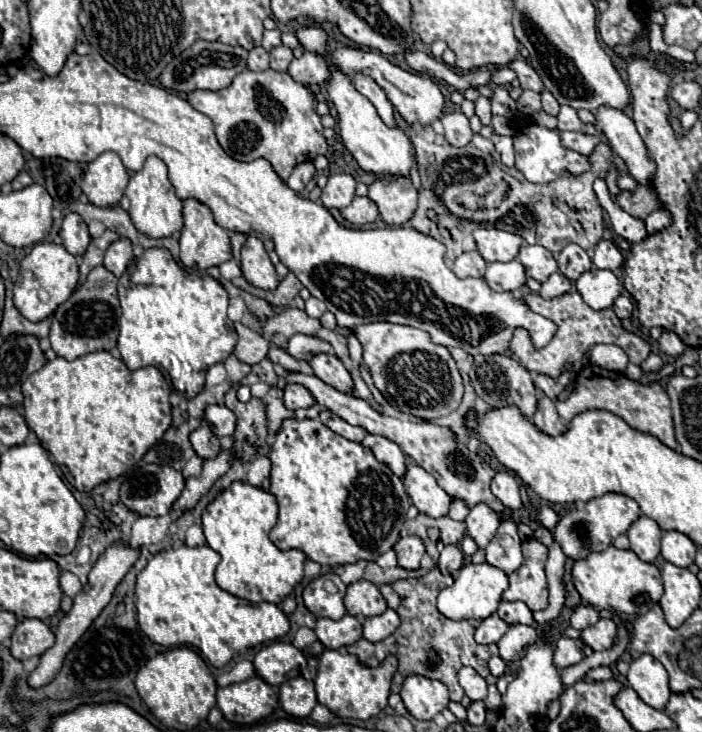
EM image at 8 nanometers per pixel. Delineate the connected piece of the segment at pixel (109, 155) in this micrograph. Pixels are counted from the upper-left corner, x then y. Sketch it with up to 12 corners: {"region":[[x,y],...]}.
{"region":[[115,152],[87,164],[81,190],[95,206],[117,206],[129,172]]}

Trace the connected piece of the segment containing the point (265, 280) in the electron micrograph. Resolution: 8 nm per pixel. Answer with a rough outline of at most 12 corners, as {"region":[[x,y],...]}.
{"region":[[253,234],[241,250],[249,284],[273,290],[279,282],[263,242]]}

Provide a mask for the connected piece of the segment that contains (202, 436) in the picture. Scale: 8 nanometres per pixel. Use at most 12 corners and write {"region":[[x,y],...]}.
{"region":[[209,428],[191,432],[191,444],[199,458],[215,458],[219,438]]}

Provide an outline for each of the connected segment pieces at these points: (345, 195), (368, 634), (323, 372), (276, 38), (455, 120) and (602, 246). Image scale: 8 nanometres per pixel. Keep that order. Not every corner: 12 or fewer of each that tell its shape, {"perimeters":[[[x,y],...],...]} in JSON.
{"perimeters":[[[331,174],[323,188],[325,208],[347,208],[355,198],[351,174]],[[395,610],[363,620],[363,638],[381,642],[399,626]],[[315,354],[313,374],[339,392],[353,380],[335,354]],[[265,30],[263,44],[267,52],[281,46],[281,30]],[[461,112],[443,114],[445,140],[467,146],[473,132]],[[613,242],[595,246],[593,264],[601,270],[623,266],[623,256]]]}

